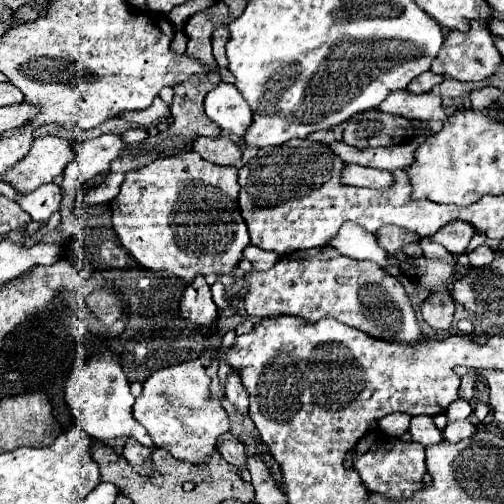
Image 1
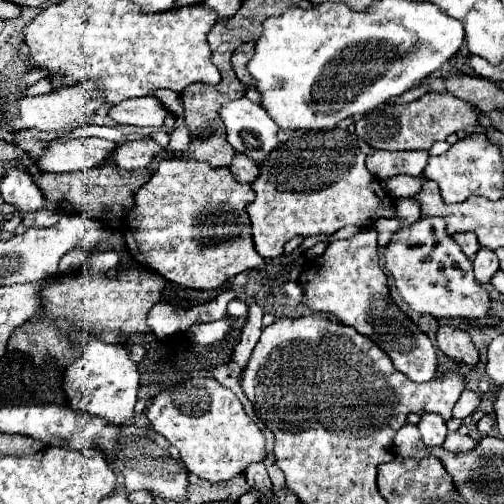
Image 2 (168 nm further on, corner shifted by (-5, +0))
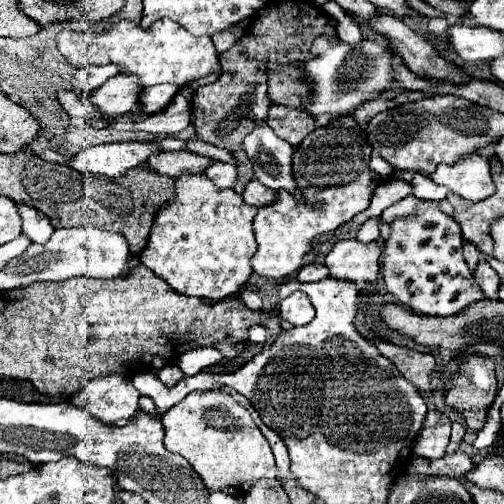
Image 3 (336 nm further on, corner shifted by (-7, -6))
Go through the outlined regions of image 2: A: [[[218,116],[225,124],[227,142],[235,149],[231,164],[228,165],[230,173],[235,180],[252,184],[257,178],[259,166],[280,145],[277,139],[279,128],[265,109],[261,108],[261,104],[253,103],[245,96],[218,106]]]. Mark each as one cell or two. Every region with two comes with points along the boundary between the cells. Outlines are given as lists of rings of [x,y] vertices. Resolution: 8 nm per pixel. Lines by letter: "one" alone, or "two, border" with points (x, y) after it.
A: two, border (235, 152), (243, 152), (252, 158), (258, 166)

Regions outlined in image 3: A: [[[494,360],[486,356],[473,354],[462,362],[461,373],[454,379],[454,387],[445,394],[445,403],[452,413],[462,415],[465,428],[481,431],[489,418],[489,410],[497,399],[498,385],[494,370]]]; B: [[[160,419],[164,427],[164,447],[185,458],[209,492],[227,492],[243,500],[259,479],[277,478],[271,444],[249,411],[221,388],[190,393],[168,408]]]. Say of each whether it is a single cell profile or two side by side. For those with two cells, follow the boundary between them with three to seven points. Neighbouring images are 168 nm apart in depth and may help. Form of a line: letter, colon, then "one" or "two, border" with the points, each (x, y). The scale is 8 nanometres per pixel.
A: one
B: one

